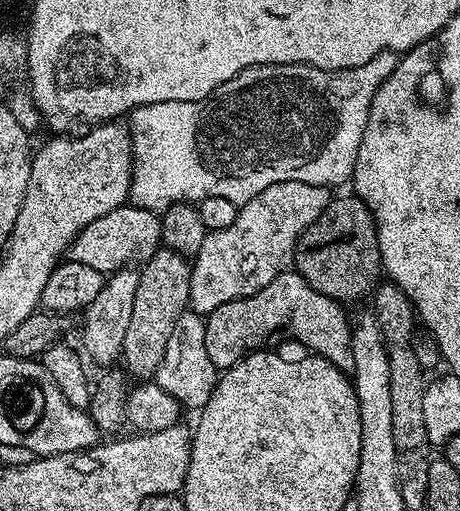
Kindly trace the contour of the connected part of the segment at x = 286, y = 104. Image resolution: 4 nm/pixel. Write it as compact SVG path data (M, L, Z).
M383 51L375 55L367 64L354 69L317 69L313 65L252 65L237 73L227 83L220 85L211 95L213 101L213 121L209 118L208 104L205 101L168 101L167 103L151 103L140 105L127 117L129 138L133 140L133 178L129 188L129 201L138 205L140 209L152 209L164 211L171 205L178 203L196 203L207 199L207 195L223 195L223 199L231 199L238 207L246 205L259 191L267 191L271 183L283 183L284 181L302 181L312 185L324 185L334 187L350 180L353 176L355 159L359 155L359 143L363 139L363 131L369 122L369 108L373 106L373 97L379 91L379 87L395 71L398 54L391 51Z

